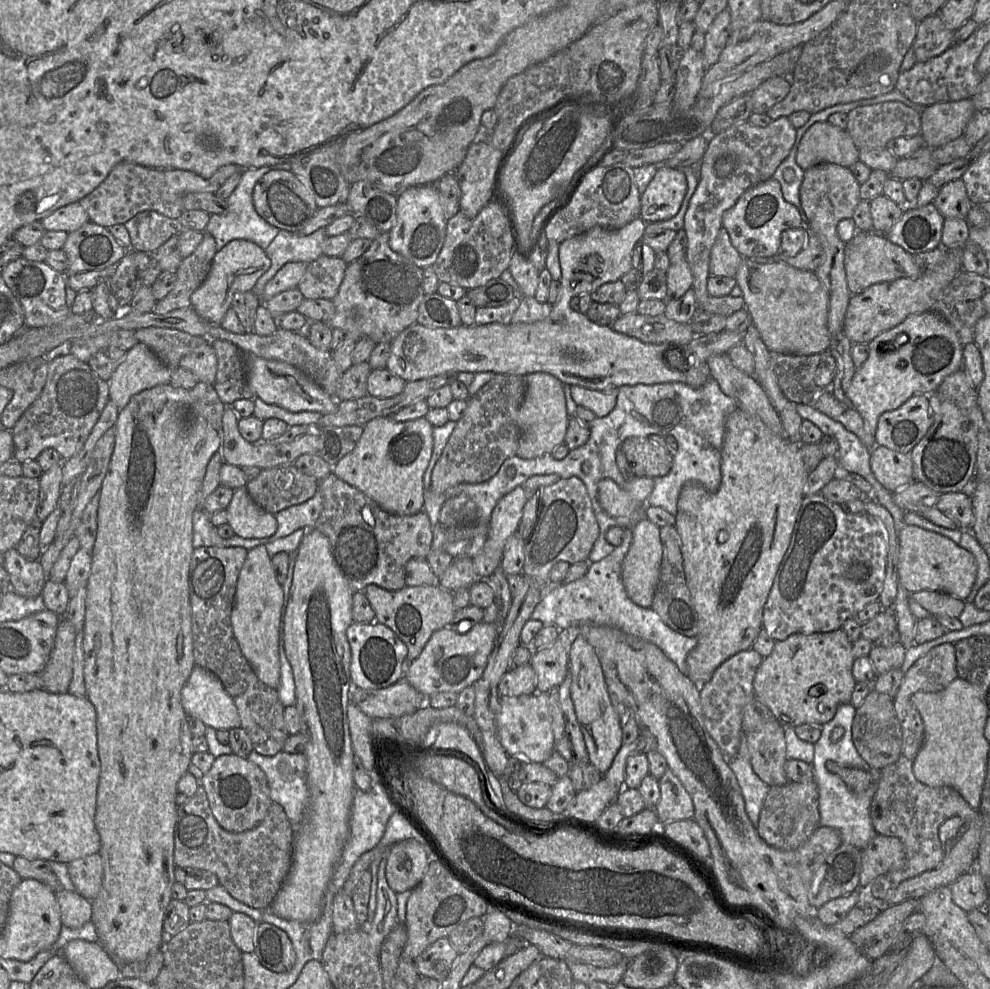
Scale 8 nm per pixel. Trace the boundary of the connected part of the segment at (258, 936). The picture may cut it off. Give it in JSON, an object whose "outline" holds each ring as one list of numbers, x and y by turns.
{"outline":[[259,923,253,937,254,950,262,966,276,973,289,972,295,963,295,952,288,935,280,928]]}

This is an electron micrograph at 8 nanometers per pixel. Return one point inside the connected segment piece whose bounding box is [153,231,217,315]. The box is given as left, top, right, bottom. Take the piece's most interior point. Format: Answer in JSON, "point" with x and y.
{"point":[193,270]}

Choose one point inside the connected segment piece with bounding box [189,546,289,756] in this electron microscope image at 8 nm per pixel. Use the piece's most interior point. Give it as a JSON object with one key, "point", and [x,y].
{"point":[214,571]}

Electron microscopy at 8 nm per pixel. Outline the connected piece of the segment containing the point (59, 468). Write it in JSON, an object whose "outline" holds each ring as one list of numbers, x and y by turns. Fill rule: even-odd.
{"outline":[[63,462,54,464,40,476,39,502,37,506,37,520,43,523,58,506,63,477]]}

